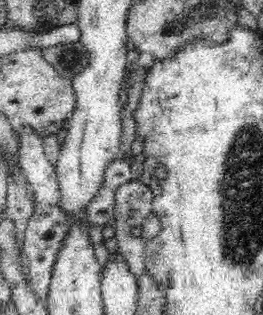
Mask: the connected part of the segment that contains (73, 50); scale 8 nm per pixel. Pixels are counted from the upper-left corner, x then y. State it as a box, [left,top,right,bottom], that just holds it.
[42,42,91,78]

